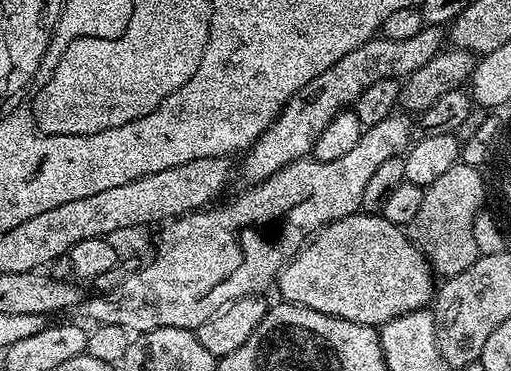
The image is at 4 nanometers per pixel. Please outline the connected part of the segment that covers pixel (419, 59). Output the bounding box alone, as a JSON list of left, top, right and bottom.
[241,25,443,184]

